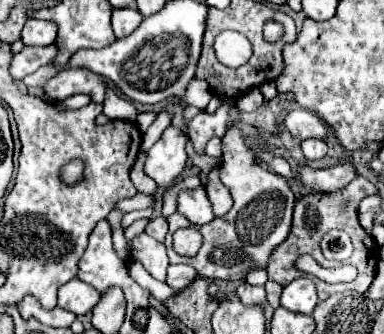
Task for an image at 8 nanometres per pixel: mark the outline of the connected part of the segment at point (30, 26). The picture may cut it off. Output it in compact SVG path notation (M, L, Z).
M27 20L21 32L25 46L47 46L55 42L55 24L49 20Z

